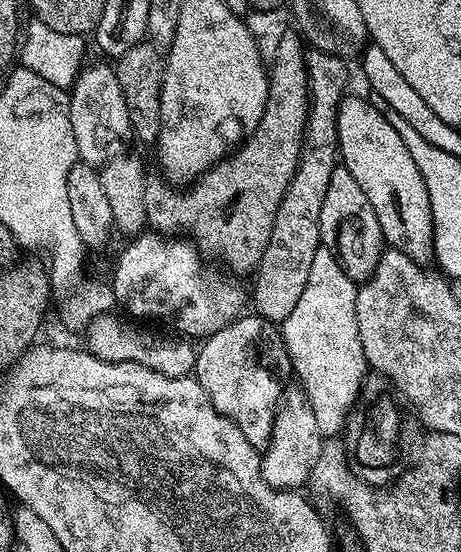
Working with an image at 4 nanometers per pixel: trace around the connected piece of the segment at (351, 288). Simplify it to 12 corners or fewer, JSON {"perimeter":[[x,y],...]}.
{"perimeter":[[320,245],[284,347],[318,432],[341,432],[370,367],[357,283]]}

